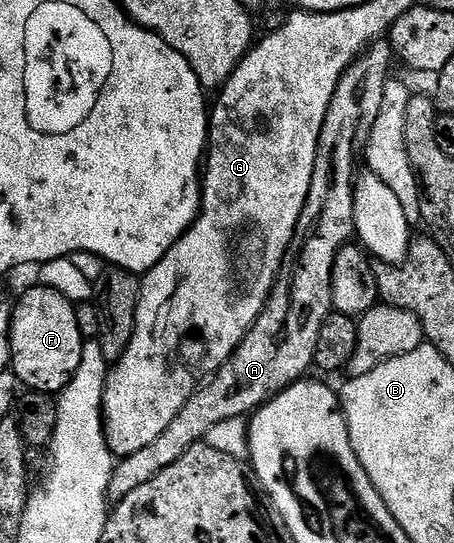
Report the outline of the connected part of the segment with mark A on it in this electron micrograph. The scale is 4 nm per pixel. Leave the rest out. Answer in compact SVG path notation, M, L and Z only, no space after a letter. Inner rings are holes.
M375 42L355 60L354 65L342 75L336 86L336 94L332 94L332 102L328 106L328 114L324 118L324 126L320 130L320 142L316 150L316 166L312 174L312 186L308 186L308 198L304 210L300 214L300 222L294 231L294 240L286 252L286 260L282 263L282 271L278 273L278 282L274 292L266 303L266 308L260 318L252 326L252 330L240 342L237 350L230 355L229 362L214 373L195 391L194 395L172 418L168 430L156 438L144 450L136 450L136 454L121 457L114 465L111 474L109 499L117 502L128 498L136 486L144 486L160 470L172 466L194 444L205 441L208 430L220 422L228 422L228 418L249 417L251 413L273 400L290 384L297 384L307 375L306 371L314 368L316 342L320 338L320 330L330 317L334 303L332 302L332 272L336 256L343 246L355 239L354 230L354 182L360 168L360 149L368 142L372 134L372 126L376 126L376 118L380 114L380 106L384 103L384 90L388 83L392 49L389 43Z

